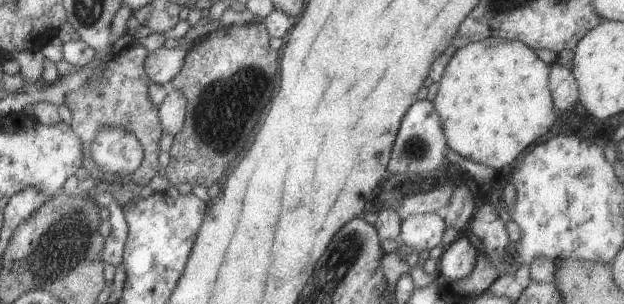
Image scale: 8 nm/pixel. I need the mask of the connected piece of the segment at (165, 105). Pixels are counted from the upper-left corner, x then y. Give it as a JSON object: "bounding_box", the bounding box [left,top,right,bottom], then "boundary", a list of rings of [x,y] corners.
{"bounding_box":[158,87,186,136],"boundary":[[[168,87],[158,113],[163,133],[175,136],[183,128],[186,100],[178,87]]]}

